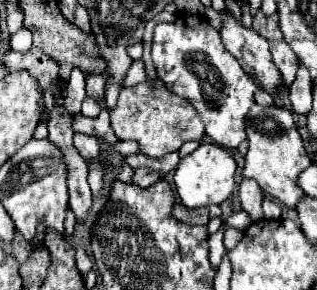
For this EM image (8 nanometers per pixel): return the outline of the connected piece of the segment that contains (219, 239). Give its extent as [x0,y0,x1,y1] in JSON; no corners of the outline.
[209,227,225,271]

